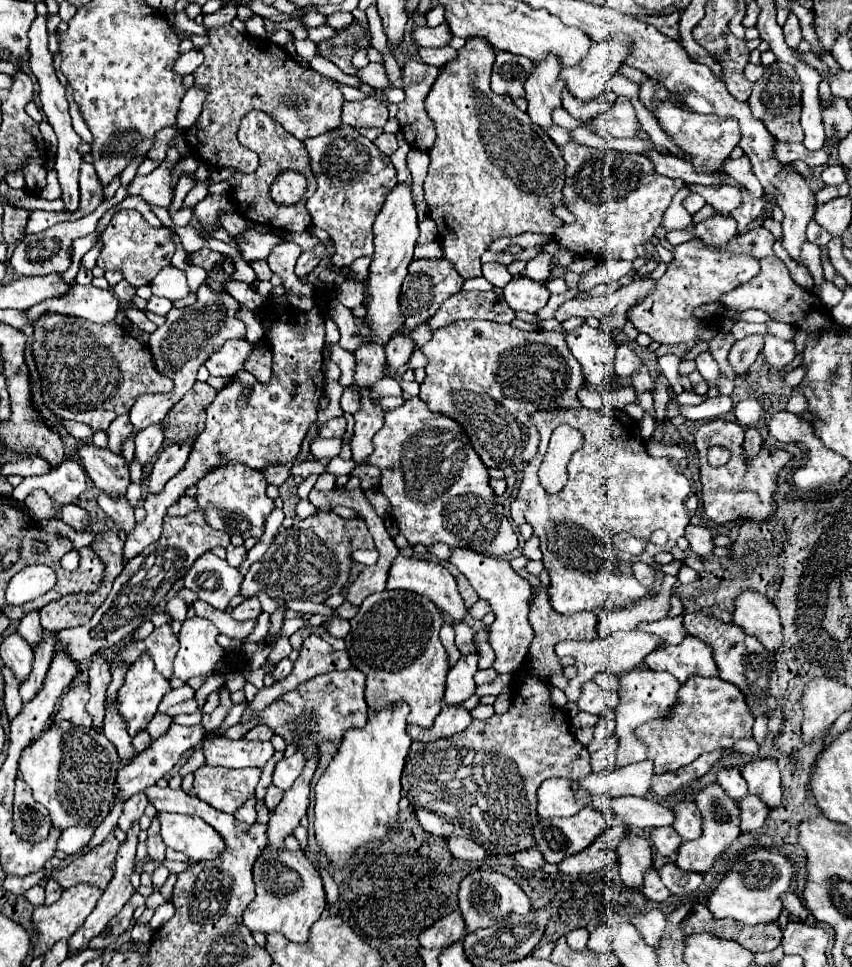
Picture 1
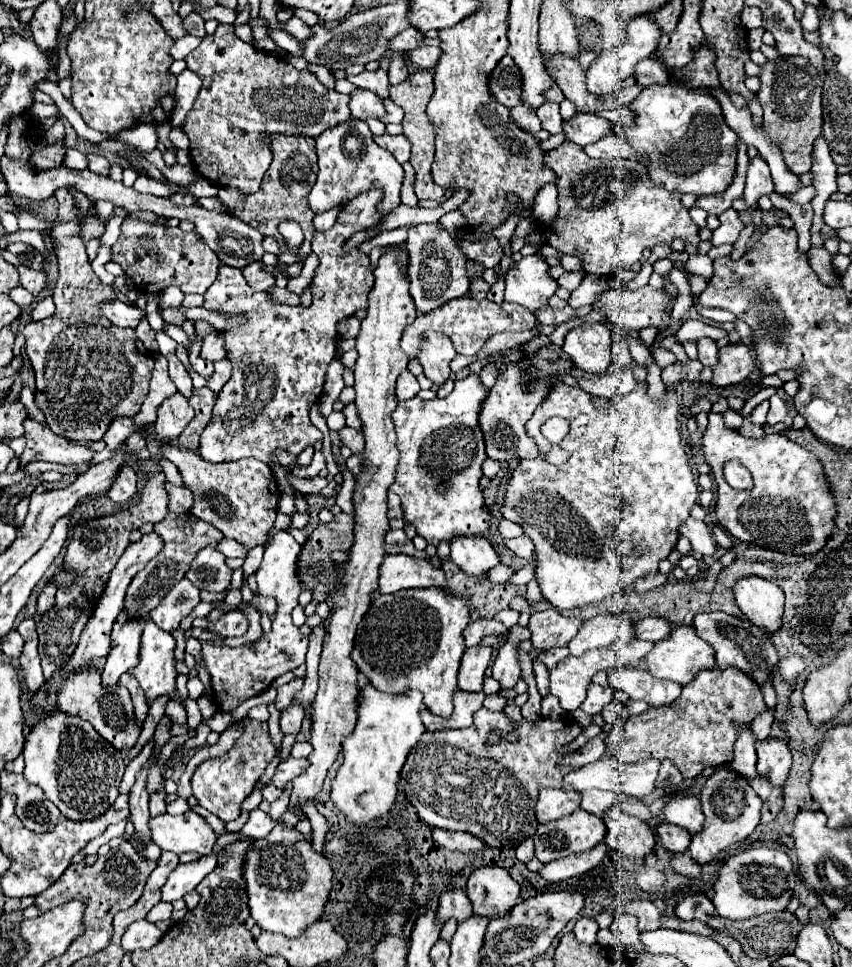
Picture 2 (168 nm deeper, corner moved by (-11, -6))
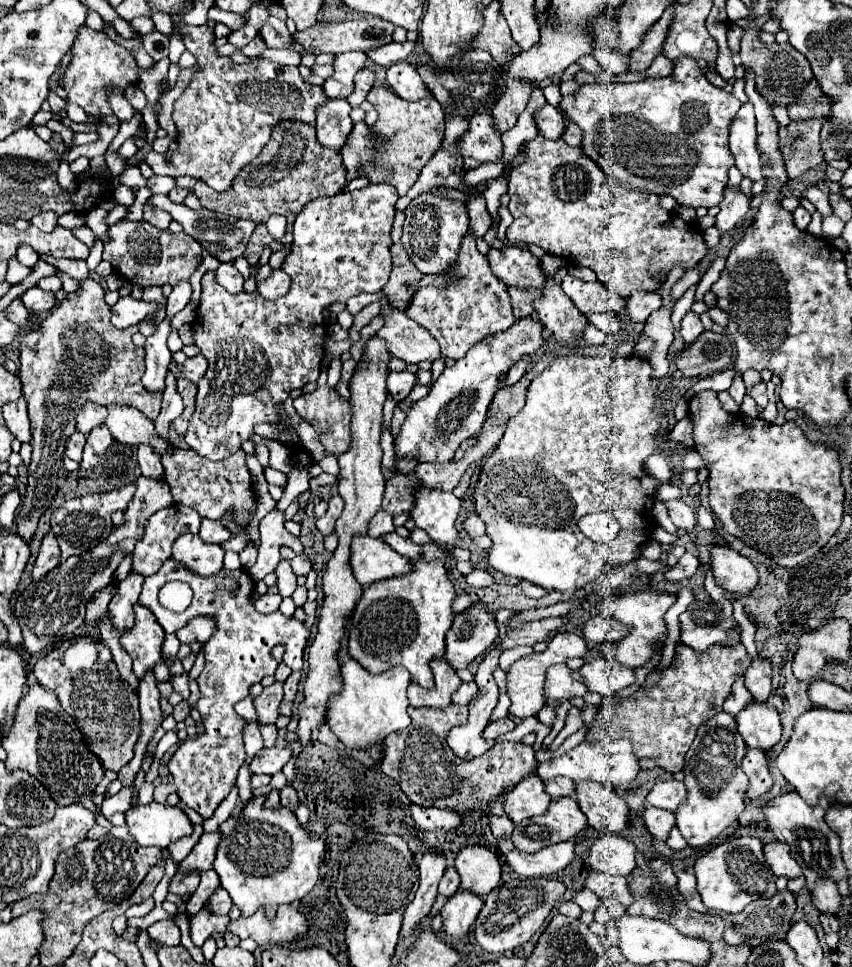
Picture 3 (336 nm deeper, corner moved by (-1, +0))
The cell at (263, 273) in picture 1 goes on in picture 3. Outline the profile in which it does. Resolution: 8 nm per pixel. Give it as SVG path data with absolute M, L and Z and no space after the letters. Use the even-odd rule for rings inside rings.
M221 263L219 269L215 271L215 279L219 285L223 285L231 293L239 293L243 289L243 277L241 273L233 267L233 263Z

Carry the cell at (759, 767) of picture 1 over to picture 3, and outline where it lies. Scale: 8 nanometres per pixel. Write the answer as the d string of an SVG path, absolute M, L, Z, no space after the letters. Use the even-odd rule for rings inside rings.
M767 701L747 703L737 713L737 725L739 725L739 733L747 743L747 749L759 747L767 751L781 739L779 713Z

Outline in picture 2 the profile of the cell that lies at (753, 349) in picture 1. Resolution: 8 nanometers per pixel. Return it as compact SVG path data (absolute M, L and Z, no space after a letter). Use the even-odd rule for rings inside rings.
M727 345L719 349L719 363L713 367L715 387L727 387L749 379L755 369L753 351L747 345Z

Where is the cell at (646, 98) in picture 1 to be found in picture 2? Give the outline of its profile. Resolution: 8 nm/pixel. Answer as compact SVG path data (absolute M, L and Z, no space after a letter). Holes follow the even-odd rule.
M641 61L641 65L635 67L635 79L641 87L649 87L649 85L667 85L669 77L667 71L663 69L661 63L657 61Z

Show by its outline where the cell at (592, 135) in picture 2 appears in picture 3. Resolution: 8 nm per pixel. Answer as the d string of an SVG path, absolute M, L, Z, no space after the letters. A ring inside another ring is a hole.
M545 103L543 107L539 107L533 113L533 119L535 119L537 131L543 137L547 137L547 139L561 139L567 119L565 119L565 115L561 111L557 111L557 107Z

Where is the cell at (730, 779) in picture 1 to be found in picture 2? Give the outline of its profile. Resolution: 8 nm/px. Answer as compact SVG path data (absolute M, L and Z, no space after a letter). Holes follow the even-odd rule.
M743 729L739 739L735 741L735 759L731 763L727 763L727 769L739 773L747 781L753 781L757 777L755 763L757 763L755 737L753 737L751 729Z

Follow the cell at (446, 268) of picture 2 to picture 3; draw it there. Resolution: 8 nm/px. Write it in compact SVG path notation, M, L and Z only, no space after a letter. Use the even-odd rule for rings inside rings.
M437 187L417 195L405 209L403 223L403 245L419 271L427 273L443 273L455 259L461 245L463 235L469 231L469 215L465 203L453 201L437 195Z

